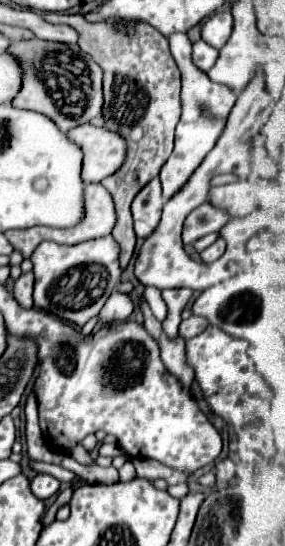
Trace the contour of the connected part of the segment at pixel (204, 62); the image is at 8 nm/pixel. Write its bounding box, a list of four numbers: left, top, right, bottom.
[193,40,219,72]

